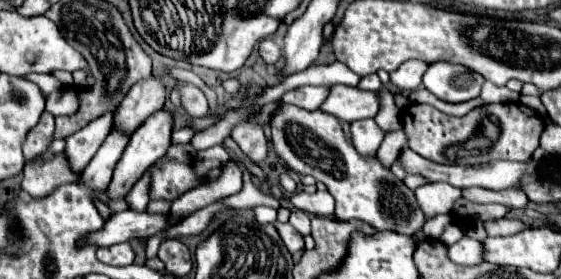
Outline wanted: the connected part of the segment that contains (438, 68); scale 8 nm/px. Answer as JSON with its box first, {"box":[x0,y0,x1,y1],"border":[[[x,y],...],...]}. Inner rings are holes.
{"box":[423,63,483,103],"border":[[[431,63],[423,75],[423,85],[439,99],[449,103],[463,103],[479,97],[483,77],[457,63]]]}

